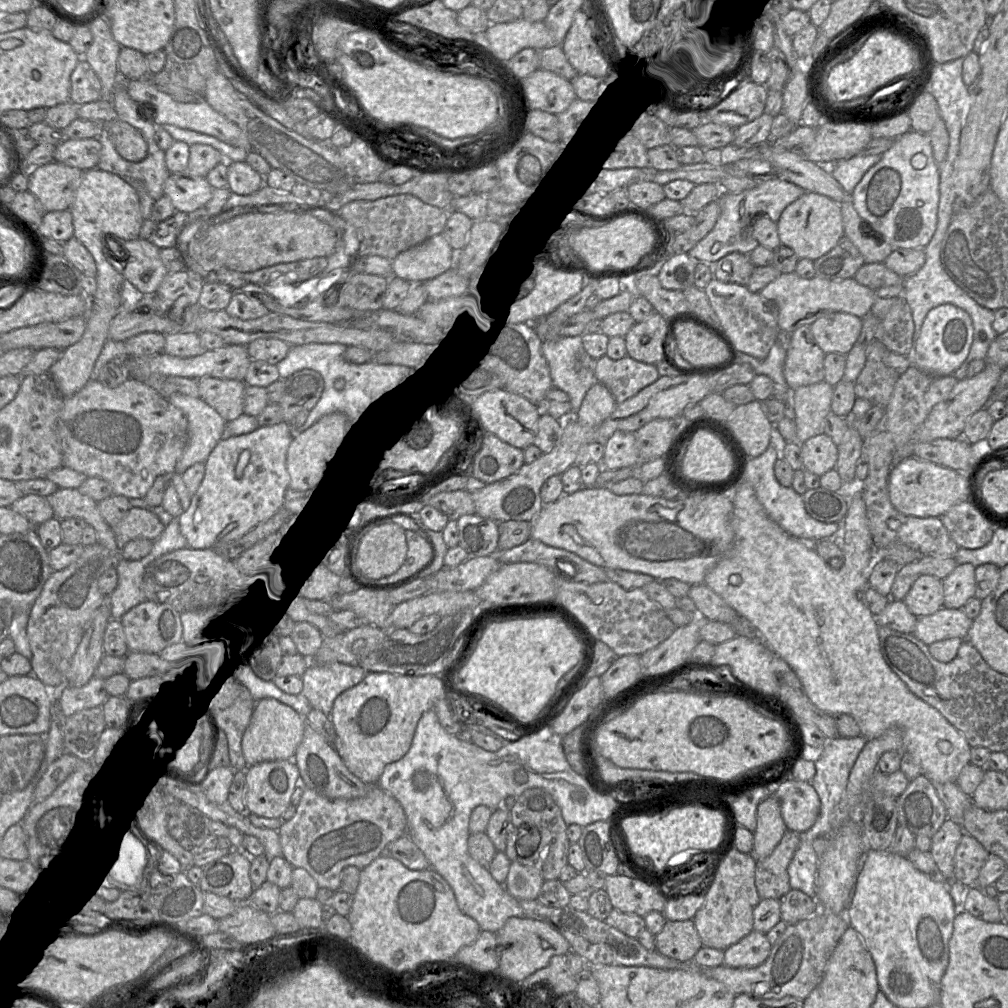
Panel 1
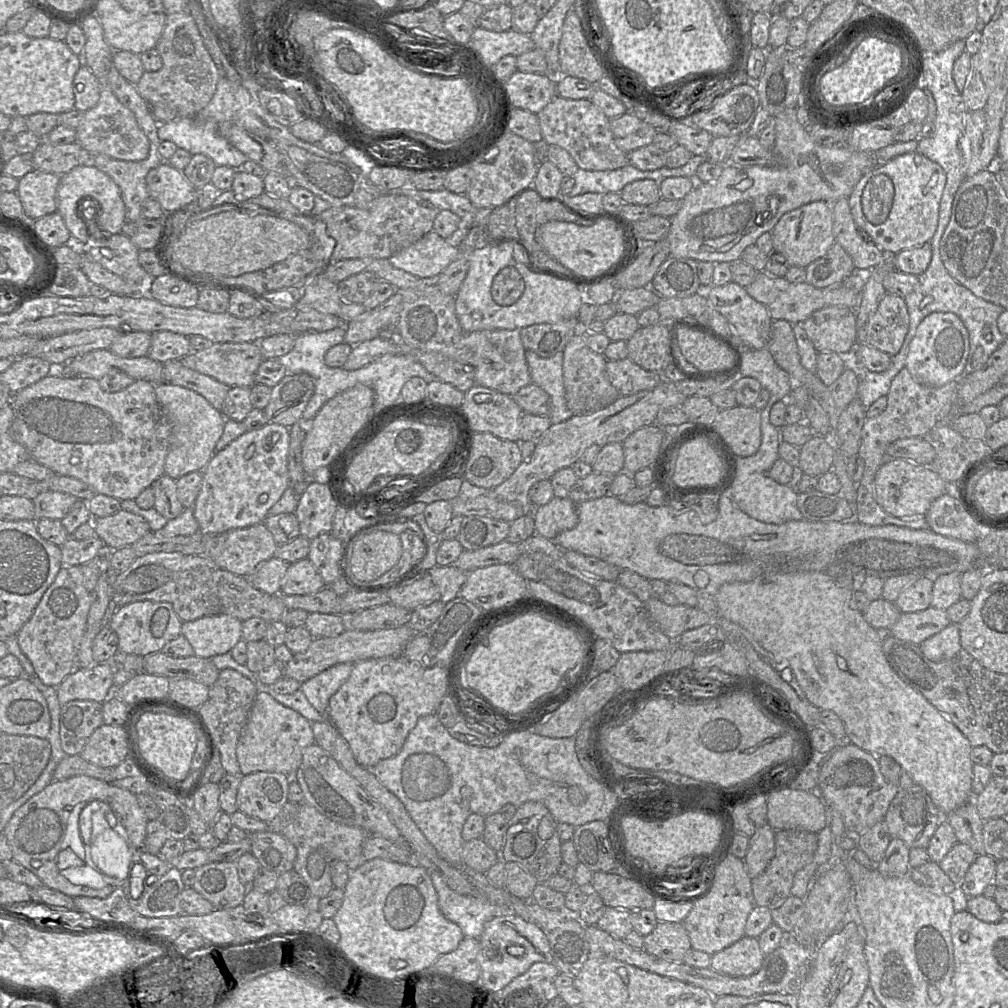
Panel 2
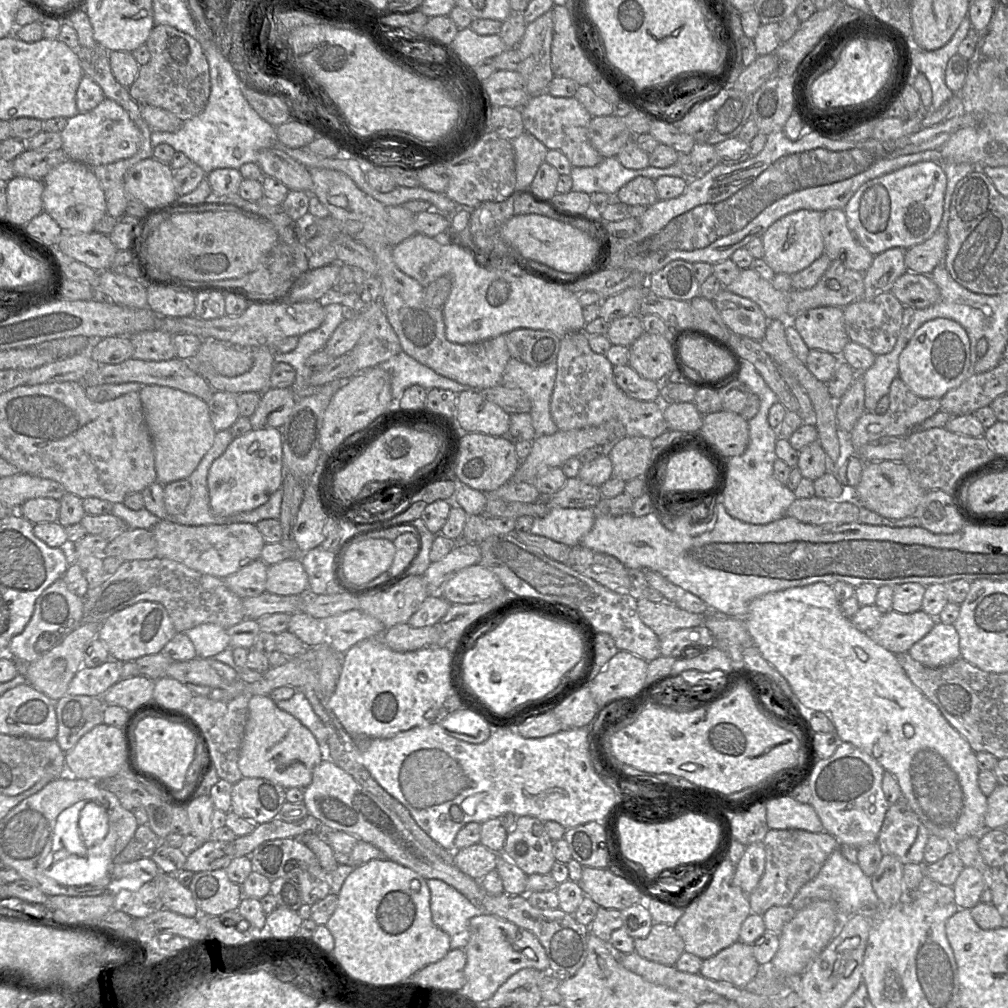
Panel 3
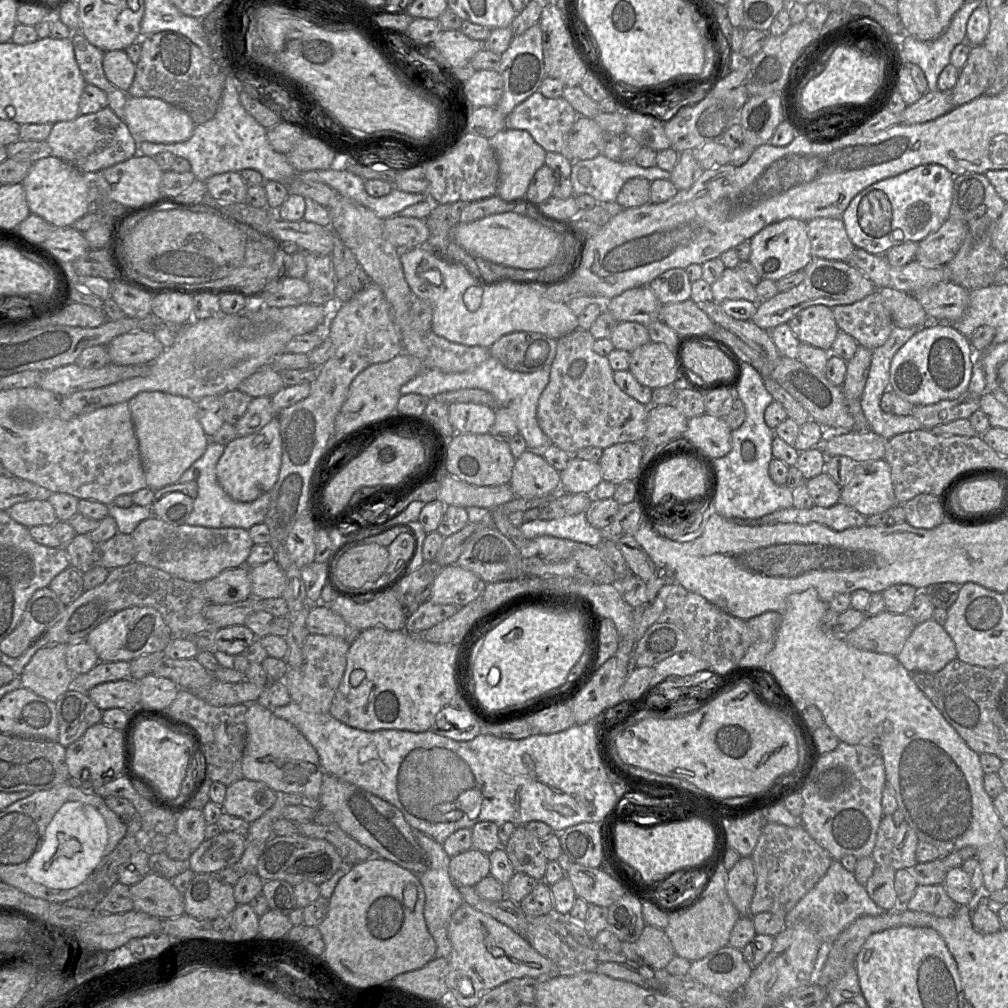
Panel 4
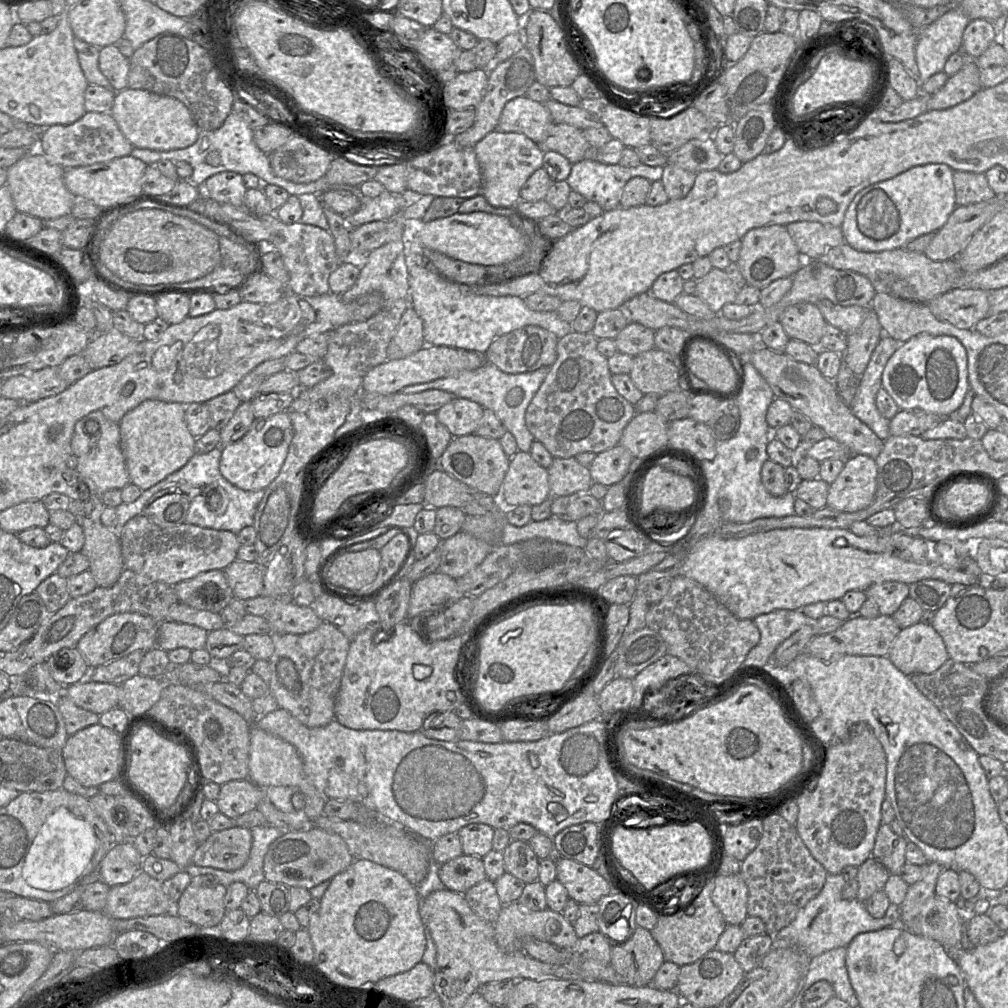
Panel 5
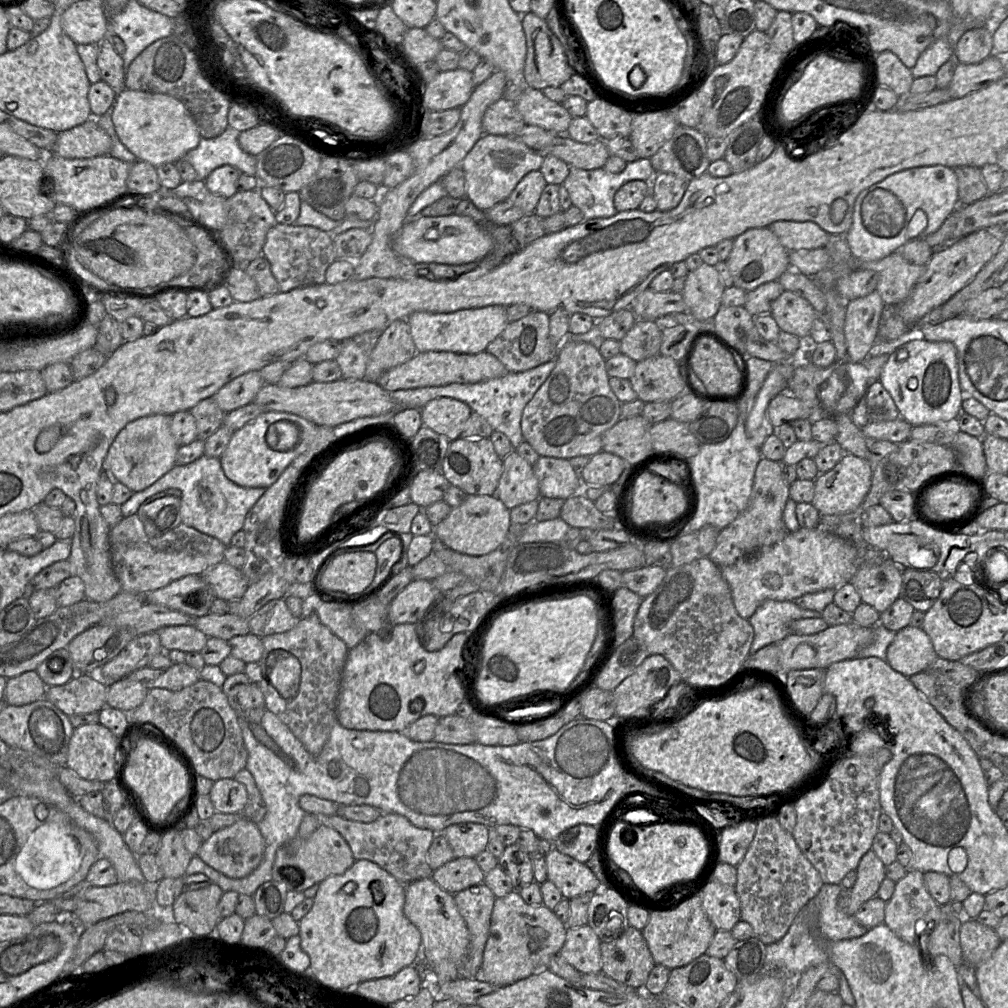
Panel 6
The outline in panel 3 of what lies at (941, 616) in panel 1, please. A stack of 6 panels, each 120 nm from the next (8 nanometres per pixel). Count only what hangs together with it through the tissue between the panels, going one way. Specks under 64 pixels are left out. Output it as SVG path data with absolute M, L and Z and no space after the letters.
M894 610L885 612L876 627L867 631L869 637L894 654L908 652L935 626L937 618L922 610L901 614Z

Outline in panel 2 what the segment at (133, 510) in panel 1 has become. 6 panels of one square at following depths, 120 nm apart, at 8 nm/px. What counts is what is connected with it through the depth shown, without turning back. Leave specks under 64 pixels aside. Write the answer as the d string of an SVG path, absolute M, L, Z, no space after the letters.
M122 509L110 516L93 518L92 522L97 537L104 543L104 550L130 546L150 531L143 517Z

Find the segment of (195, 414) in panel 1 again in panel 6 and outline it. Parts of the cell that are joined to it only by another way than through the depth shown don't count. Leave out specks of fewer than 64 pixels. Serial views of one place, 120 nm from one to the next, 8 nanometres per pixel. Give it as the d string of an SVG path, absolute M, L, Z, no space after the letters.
M154 414L129 422L116 436L102 465L104 474L133 492L146 489L176 465L179 449L171 433L172 415Z

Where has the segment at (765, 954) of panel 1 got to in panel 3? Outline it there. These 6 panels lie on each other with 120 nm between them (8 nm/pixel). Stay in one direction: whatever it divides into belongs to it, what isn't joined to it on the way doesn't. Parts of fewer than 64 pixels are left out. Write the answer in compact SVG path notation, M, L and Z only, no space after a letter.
M737 941L716 955L704 959L699 974L715 981L745 987L760 972L752 945Z

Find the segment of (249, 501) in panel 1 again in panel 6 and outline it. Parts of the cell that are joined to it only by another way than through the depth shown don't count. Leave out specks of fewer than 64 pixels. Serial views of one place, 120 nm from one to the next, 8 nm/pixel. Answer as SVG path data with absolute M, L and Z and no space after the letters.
M263 412L234 431L220 456L221 467L227 478L239 486L266 489L309 447L316 434L317 425L301 416L288 412Z

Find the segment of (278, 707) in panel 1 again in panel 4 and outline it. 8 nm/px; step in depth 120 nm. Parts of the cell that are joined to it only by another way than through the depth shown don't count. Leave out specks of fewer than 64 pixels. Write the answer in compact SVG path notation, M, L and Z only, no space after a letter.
M257 701L246 711L246 743L242 756L243 778L260 781L277 793L298 793L319 805L324 771L317 751L289 721L279 718Z

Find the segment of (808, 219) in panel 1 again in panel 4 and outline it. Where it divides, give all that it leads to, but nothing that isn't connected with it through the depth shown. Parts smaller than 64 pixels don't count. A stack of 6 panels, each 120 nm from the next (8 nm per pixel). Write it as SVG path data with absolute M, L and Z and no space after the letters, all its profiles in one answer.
M785 218L763 227L751 238L749 261L761 279L778 281L782 277L804 269L813 258L811 243L807 233L807 222L795 218Z

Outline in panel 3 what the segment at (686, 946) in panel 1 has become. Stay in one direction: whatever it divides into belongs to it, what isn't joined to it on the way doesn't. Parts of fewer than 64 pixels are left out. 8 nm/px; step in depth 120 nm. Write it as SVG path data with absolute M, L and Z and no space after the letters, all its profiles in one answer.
M654 923L645 938L634 939L635 952L663 965L675 966L685 952L685 944L675 925Z

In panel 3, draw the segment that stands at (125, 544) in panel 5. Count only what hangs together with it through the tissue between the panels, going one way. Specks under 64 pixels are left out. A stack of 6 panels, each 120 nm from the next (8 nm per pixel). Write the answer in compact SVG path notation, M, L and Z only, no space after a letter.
M165 519L160 520L151 531L157 544L156 557L182 563L190 569L221 579L260 559L265 545L262 534L256 525L251 523L186 526Z

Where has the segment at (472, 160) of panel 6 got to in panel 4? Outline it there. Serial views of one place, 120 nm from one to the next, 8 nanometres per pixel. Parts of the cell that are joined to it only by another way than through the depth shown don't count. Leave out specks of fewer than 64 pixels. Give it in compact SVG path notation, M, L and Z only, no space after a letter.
M505 128L489 138L489 143L499 163L496 195L505 201L521 201L533 175L545 164L545 149L533 139L528 131L521 129Z

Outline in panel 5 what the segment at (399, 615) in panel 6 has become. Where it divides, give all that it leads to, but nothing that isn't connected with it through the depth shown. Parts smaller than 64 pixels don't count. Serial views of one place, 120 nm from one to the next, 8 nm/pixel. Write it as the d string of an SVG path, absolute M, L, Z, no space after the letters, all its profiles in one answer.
M441 572L426 575L413 583L408 606L408 619L423 612L437 612L464 595L456 579Z

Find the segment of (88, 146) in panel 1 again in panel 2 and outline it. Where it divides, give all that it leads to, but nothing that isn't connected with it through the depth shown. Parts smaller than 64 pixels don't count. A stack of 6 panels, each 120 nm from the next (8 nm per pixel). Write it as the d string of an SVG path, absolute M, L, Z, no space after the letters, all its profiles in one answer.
M42 142L33 152L33 169L64 175L74 167L91 162L92 157L75 142L60 145Z

